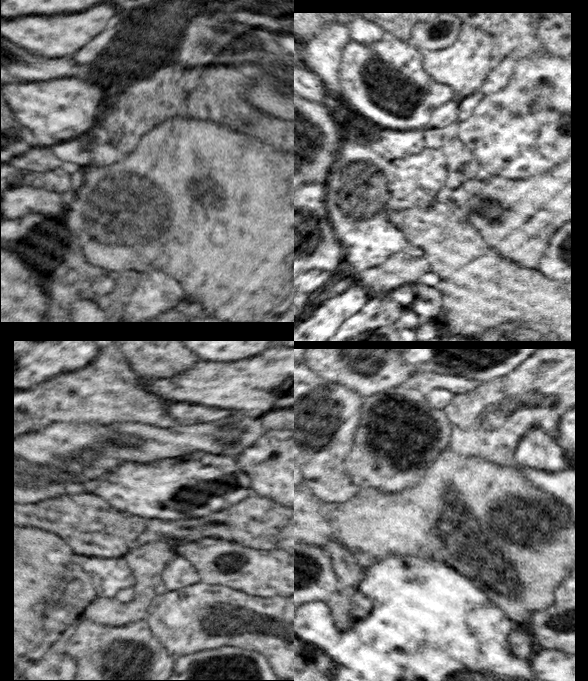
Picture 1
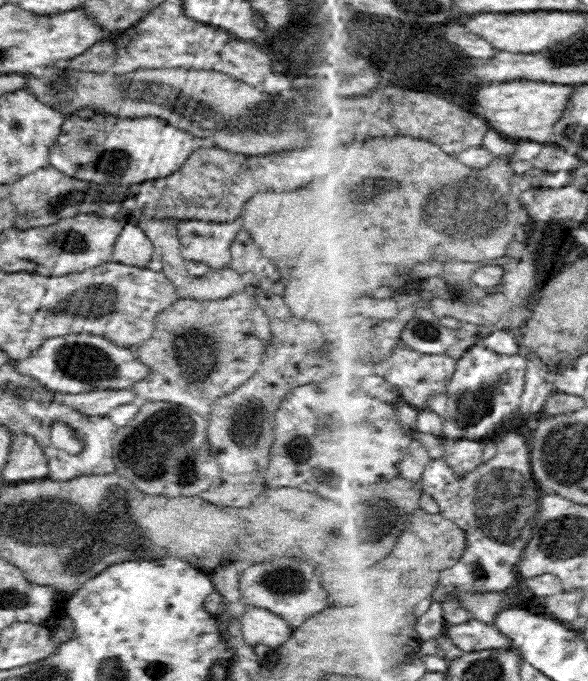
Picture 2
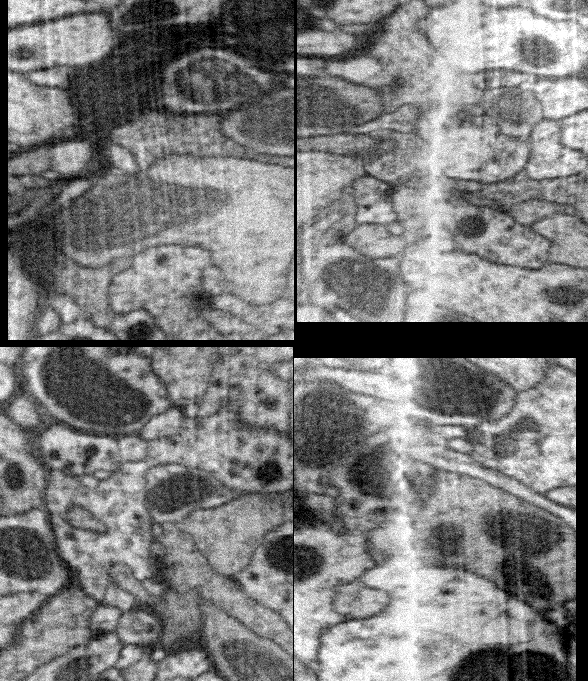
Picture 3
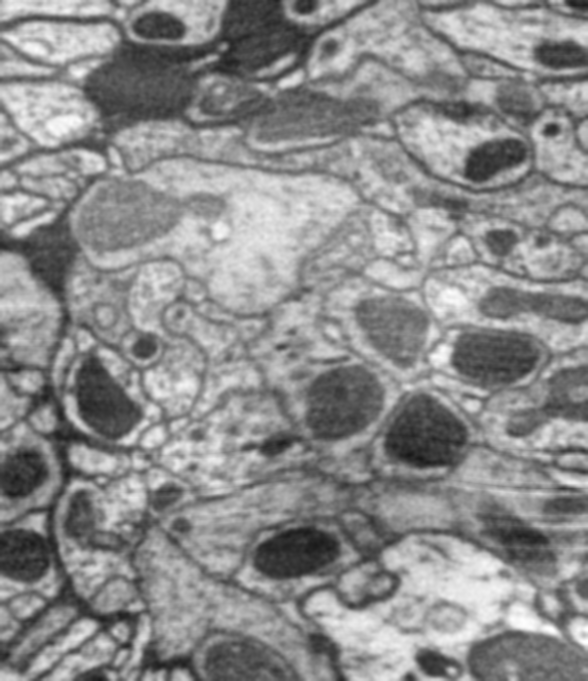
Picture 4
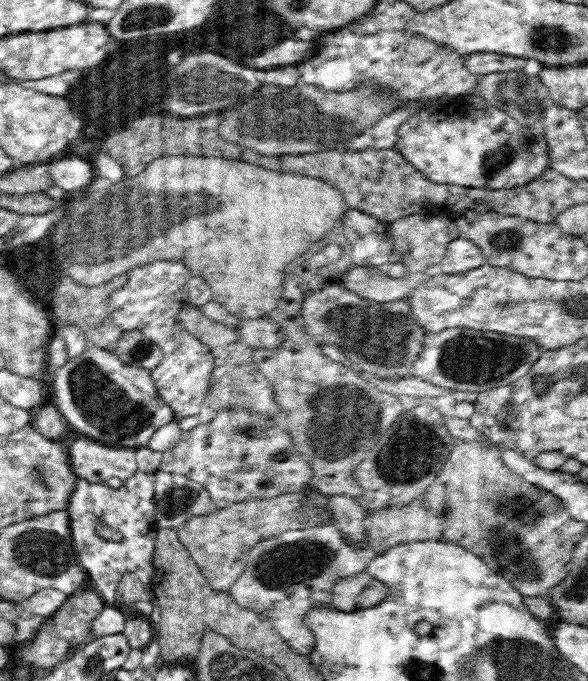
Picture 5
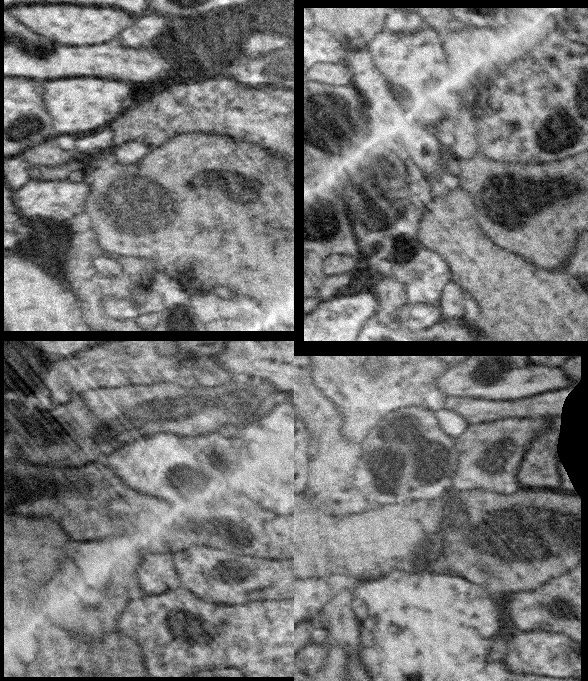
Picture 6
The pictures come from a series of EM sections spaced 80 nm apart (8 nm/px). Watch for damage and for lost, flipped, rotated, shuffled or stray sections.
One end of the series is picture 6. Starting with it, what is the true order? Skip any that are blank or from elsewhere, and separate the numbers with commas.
6, 2, 1, 4, 5, 3

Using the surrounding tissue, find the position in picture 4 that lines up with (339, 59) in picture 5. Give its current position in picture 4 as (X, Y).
(340, 52)

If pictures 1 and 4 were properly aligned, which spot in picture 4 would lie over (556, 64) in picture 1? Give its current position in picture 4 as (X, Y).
(266, 384)

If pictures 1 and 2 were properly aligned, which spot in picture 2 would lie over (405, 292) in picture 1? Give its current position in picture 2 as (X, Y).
(454, 617)

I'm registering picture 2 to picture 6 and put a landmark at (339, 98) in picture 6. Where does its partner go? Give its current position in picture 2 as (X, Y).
(560, 426)

